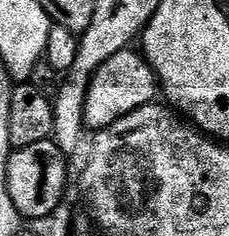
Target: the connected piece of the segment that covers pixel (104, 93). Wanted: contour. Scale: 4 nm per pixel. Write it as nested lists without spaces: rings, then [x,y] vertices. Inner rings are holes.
[[[127,50],[112,54],[112,58],[108,58],[108,62],[104,62],[100,70],[96,70],[88,86],[84,102],[84,122],[91,133],[99,132],[112,126],[112,122],[120,122],[120,118],[132,114],[132,110],[140,110],[146,104],[155,103],[159,96],[158,75],[141,51]]]

